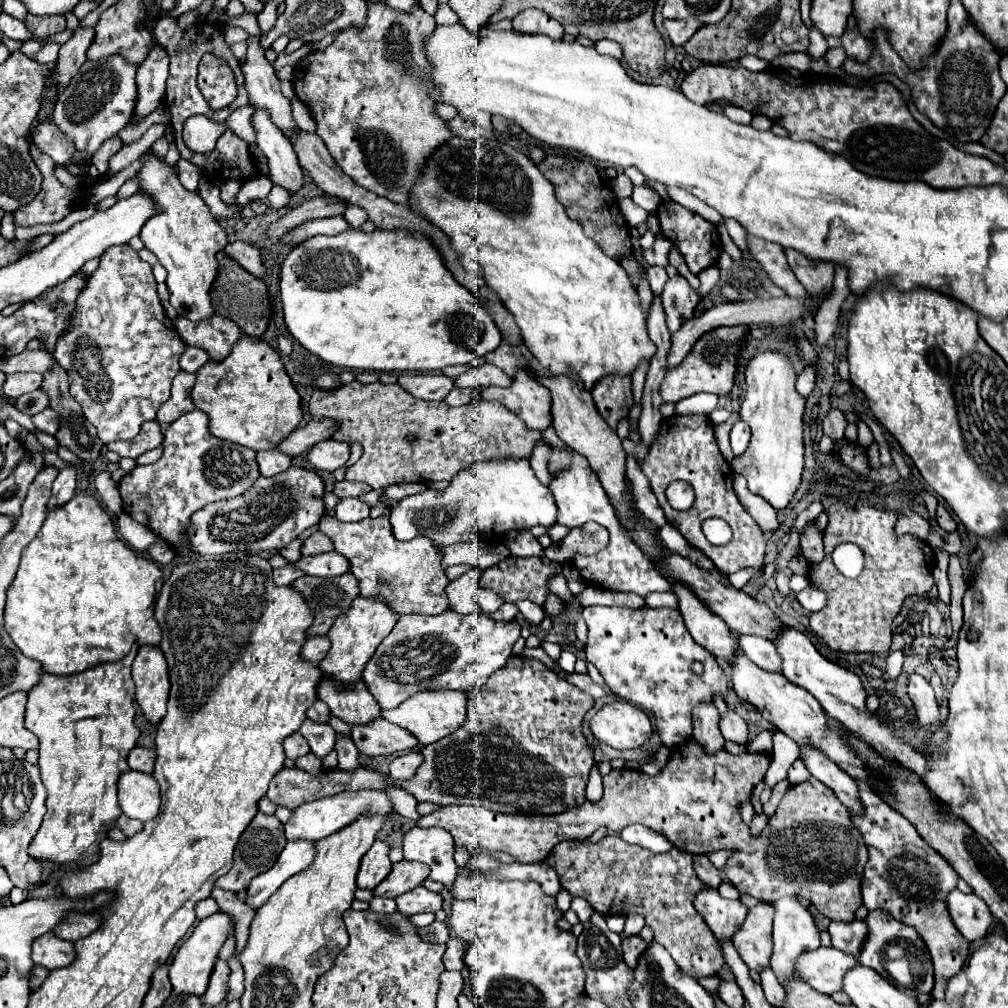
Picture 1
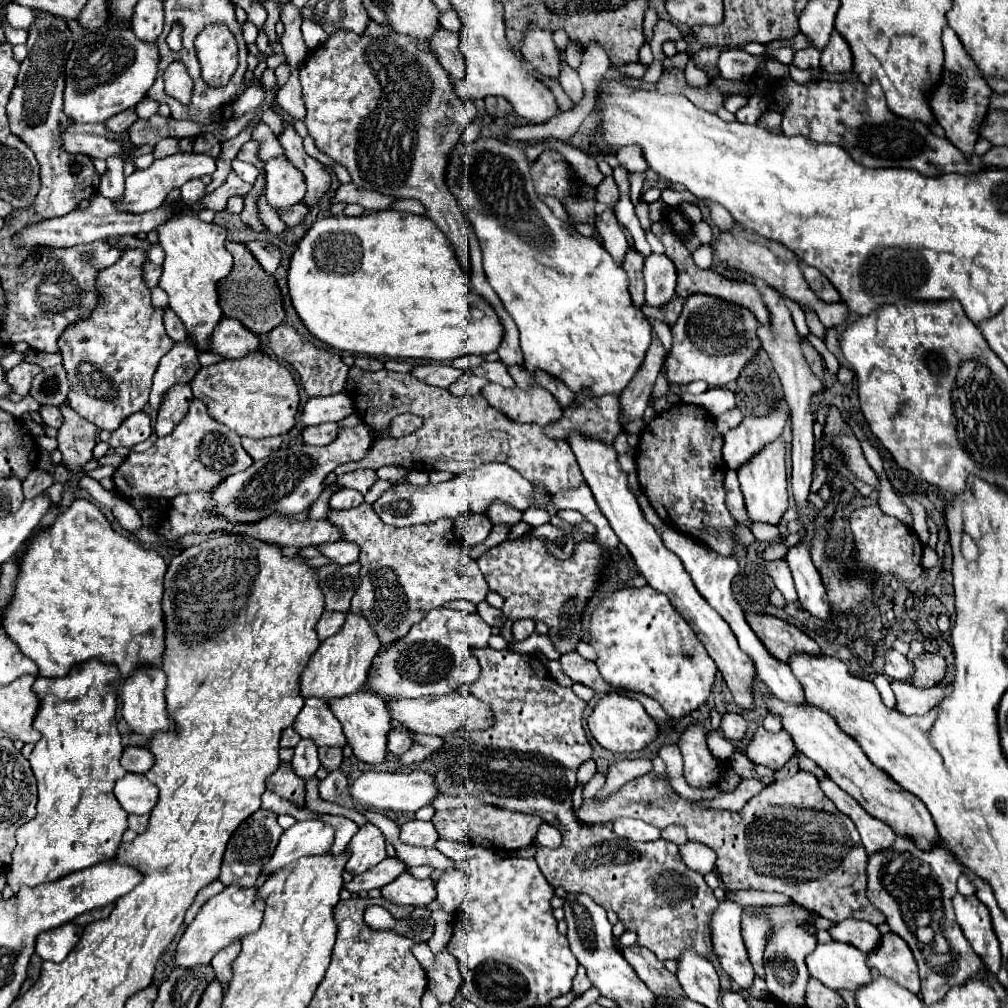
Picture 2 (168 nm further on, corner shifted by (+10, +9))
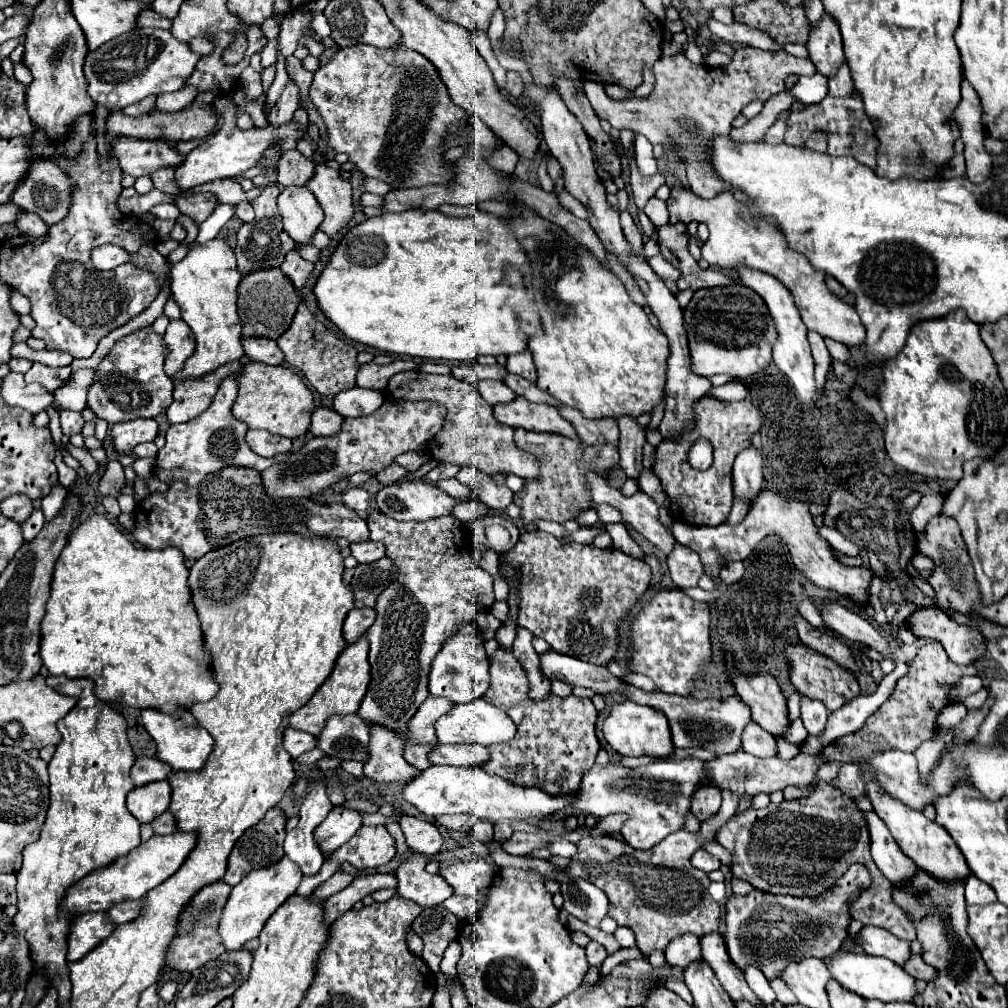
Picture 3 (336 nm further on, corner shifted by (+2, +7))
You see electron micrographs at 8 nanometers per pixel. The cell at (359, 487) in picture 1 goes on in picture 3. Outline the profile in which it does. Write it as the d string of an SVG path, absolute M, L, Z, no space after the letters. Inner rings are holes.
M393 463L393 465L389 465L387 469L383 469L383 471L377 475L377 481L379 481L381 485L389 485L389 483L401 481L405 475L407 475L407 469L403 469L401 465Z

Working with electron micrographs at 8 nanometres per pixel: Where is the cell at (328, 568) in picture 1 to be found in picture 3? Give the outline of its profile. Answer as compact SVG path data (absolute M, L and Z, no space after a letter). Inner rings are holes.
M381 541L351 543L351 553L359 563L373 563L373 561L385 557L385 545L381 545Z

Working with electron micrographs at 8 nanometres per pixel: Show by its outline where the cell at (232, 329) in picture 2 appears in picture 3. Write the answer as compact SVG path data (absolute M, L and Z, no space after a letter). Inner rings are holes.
M261 337L245 339L243 349L245 349L245 355L249 355L253 361L259 361L265 365L281 365L285 361L283 351L277 347L273 339L261 339Z

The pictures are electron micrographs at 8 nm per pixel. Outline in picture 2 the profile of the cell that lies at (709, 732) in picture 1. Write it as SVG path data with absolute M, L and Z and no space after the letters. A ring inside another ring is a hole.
M695 723L679 737L679 749L685 759L685 781L691 787L709 787L717 781L717 759L707 747L707 729L703 723Z

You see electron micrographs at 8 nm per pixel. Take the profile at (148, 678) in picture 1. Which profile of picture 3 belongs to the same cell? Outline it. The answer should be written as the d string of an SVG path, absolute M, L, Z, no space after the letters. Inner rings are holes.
M145 709L141 711L143 717L143 727L147 733L155 739L157 743L157 759L163 763L169 763L173 771L197 771L205 767L205 761L209 753L213 751L213 737L197 723L197 719L191 713L181 713L179 719L159 713L155 709Z

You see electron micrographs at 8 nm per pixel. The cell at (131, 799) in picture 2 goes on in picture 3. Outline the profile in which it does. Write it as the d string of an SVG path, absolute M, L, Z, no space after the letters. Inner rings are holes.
M167 781L137 787L127 797L127 809L139 823L151 823L167 811L171 801L171 787Z

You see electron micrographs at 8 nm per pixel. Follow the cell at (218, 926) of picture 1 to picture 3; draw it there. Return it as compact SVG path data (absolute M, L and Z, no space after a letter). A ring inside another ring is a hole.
M283 857L281 861L277 861L277 865L271 865L261 871L253 871L239 885L235 885L231 891L231 897L225 905L221 923L219 923L219 935L221 935L227 951L237 951L249 939L255 939L261 933L265 921L277 911L277 907L281 907L289 899L289 895L293 895L297 891L301 877L303 877L303 873L301 873L299 865L289 861L289 857Z

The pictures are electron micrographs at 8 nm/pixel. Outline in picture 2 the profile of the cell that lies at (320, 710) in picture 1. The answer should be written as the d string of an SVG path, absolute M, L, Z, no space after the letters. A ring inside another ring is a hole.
M305 699L305 707L297 715L293 729L307 739L313 739L317 747L321 745L345 745L347 739L341 731L341 723L331 713L323 699Z

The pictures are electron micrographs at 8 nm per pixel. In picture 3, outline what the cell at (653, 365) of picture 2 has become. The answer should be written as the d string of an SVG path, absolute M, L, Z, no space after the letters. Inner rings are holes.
M621 417L617 423L621 429L621 441L619 441L621 461L619 461L619 467L625 471L627 477L639 481L639 475L643 471L643 465L641 465L641 449L645 443L643 427L639 427L637 421L631 417Z

